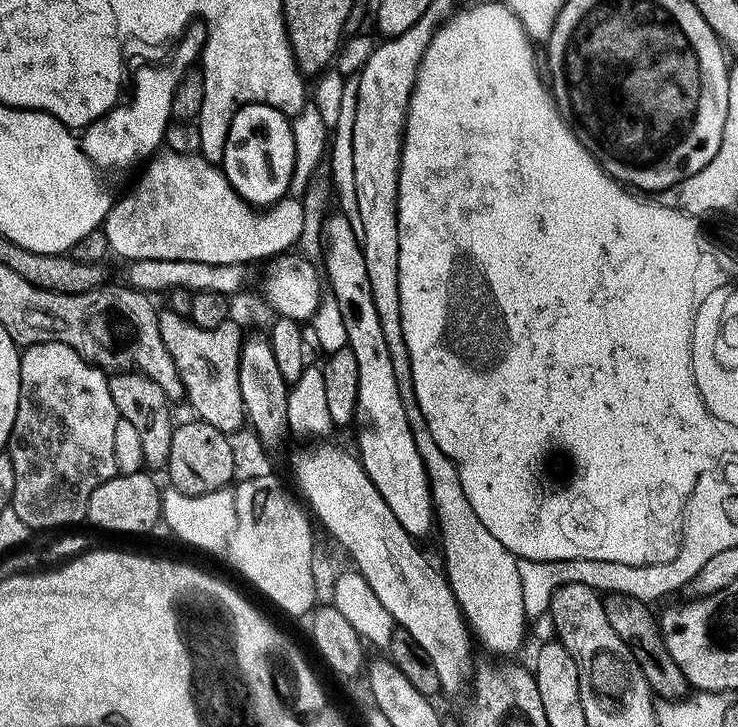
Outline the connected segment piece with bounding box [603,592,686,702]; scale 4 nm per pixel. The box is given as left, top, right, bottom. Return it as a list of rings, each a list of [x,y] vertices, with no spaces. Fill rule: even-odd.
[[[607,593],[603,597],[606,616],[610,618],[610,624],[618,633],[618,638],[630,646],[646,682],[652,687],[653,697],[664,702],[683,700],[686,695],[686,681],[682,670],[670,658],[670,650],[666,650],[666,642],[660,633],[657,613],[651,612],[649,605],[638,598],[630,598],[626,594]]]

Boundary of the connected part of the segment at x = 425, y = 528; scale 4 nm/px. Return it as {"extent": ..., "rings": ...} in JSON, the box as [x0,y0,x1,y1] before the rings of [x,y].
{"extent":[322,215,434,538],"rings":[[[329,215],[324,222],[322,237],[322,272],[326,277],[326,288],[331,299],[338,302],[338,311],[342,314],[342,322],[346,326],[348,349],[354,354],[356,363],[356,448],[360,464],[366,470],[370,482],[382,494],[386,506],[390,506],[394,518],[402,522],[402,530],[406,530],[414,538],[421,538],[434,528],[432,495],[426,478],[426,470],[422,466],[422,454],[418,454],[418,446],[414,446],[414,434],[410,430],[410,422],[406,418],[406,410],[402,406],[402,394],[398,390],[398,382],[394,378],[394,362],[390,354],[390,346],[386,346],[386,334],[382,334],[382,322],[378,322],[378,310],[374,306],[374,294],[370,294],[370,278],[366,278],[366,258],[362,258],[358,228],[351,219],[344,216]]]}

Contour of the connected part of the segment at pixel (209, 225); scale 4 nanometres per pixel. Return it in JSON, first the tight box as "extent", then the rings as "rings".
{"extent":[102,150,304,265],"rings":[[[160,150],[143,165],[144,173],[140,181],[113,203],[104,217],[102,231],[108,239],[108,247],[113,253],[125,256],[125,261],[140,259],[185,260],[204,263],[242,263],[255,265],[255,260],[267,262],[275,257],[291,253],[302,238],[304,221],[304,201],[289,194],[269,208],[257,210],[247,204],[232,189],[217,165],[211,164],[197,154],[174,153]]]}

